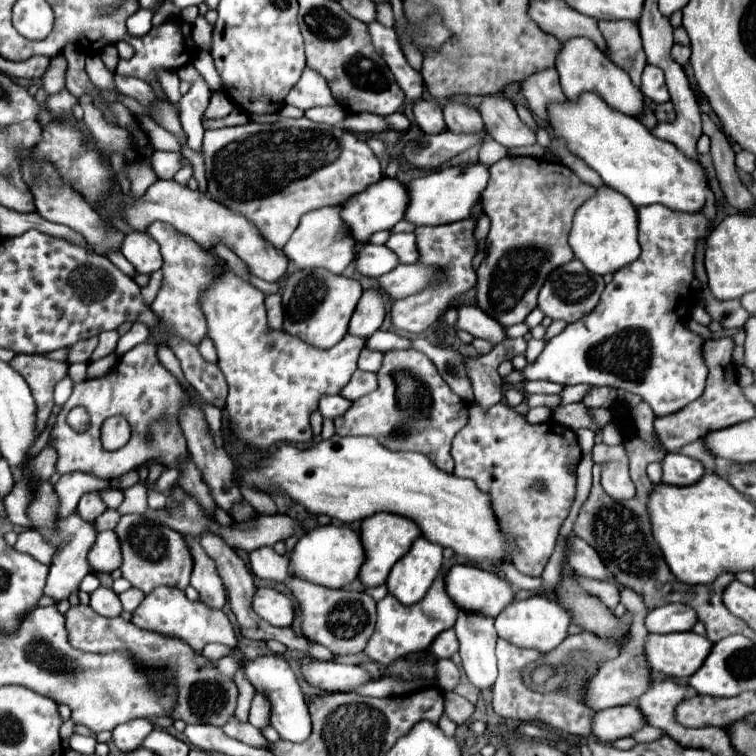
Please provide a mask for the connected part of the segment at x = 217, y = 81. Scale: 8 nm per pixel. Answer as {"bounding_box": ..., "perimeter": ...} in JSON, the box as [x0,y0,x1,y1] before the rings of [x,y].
{"bounding_box":[193,50,224,91],"perimeter":[[[202,50],[198,58],[193,62],[193,65],[204,77],[212,91],[224,91],[224,85],[215,69],[213,59],[209,51]]]}

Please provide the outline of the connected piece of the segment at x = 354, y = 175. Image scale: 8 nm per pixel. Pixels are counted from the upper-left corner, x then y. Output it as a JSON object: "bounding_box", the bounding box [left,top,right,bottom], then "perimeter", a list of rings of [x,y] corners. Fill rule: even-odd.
{"bounding_box":[202,117,382,249],"perimeter":[[[306,117],[280,119],[272,125],[248,121],[246,125],[238,127],[206,131],[202,153],[206,163],[208,195],[212,199],[218,199],[218,203],[222,203],[224,207],[230,207],[230,211],[238,211],[238,215],[250,219],[260,235],[276,249],[282,249],[286,245],[302,215],[306,215],[308,211],[328,205],[342,205],[348,197],[364,191],[368,185],[382,179],[380,161],[364,139],[348,129],[314,123]]]}

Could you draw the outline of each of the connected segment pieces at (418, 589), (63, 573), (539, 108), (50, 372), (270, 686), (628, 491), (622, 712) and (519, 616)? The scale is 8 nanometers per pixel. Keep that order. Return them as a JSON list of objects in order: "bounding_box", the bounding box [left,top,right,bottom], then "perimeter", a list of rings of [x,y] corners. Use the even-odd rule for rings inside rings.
[{"bounding_box":[386,537,442,605],"perimeter":[[[418,537],[410,551],[390,569],[386,579],[388,593],[392,593],[404,605],[414,605],[426,595],[432,581],[440,575],[440,569],[442,547]]]},{"bounding_box":[42,511,98,601],"perimeter":[[[74,511],[72,515],[68,515],[66,519],[60,519],[60,523],[58,523],[58,533],[60,533],[60,535],[42,531],[44,539],[50,541],[50,543],[56,547],[56,555],[54,555],[54,559],[52,559],[52,565],[50,565],[48,583],[46,583],[46,587],[44,587],[44,595],[54,597],[56,601],[68,599],[68,595],[78,589],[82,577],[90,573],[90,565],[88,565],[88,561],[86,561],[86,555],[88,555],[90,547],[94,545],[96,535],[98,535],[98,533],[94,531],[94,523],[84,523],[84,519],[82,519],[76,511]]]},{"bounding_box":[522,69,566,123],"perimeter":[[[544,69],[544,71],[530,75],[522,83],[522,93],[528,101],[530,111],[542,123],[548,123],[546,111],[548,111],[550,103],[564,103],[566,101],[564,93],[560,89],[560,83],[558,83],[558,71],[556,69]]]},{"bounding_box":[10,353,68,431],"perimeter":[[[18,353],[10,365],[26,379],[26,383],[32,389],[32,395],[36,399],[38,405],[38,421],[36,427],[38,431],[44,429],[52,407],[54,407],[54,385],[68,373],[68,363],[62,361],[54,361],[46,355],[22,355]]]},{"bounding_box":[246,655,310,743],"perimeter":[[[262,655],[256,659],[250,659],[246,663],[246,675],[250,683],[256,689],[264,689],[266,695],[270,697],[272,703],[272,727],[280,733],[282,739],[292,741],[292,743],[302,743],[310,737],[310,713],[304,703],[304,695],[298,685],[298,677],[292,673],[290,665],[280,657],[280,655]]]},{"bounding_box":[592,444,636,501],"perimeter":[[[595,444],[592,448],[594,463],[606,463],[602,471],[602,487],[616,501],[634,497],[636,487],[629,475],[629,459],[623,444],[608,446]]]},{"bounding_box":[592,703,646,741],"perimeter":[[[636,703],[610,707],[596,711],[592,731],[600,741],[616,741],[620,737],[630,737],[646,725],[642,711],[638,711]]]},{"bounding_box":[496,595,572,653],"perimeter":[[[534,595],[534,597],[522,599],[522,601],[510,603],[496,617],[496,631],[498,631],[498,637],[514,643],[516,647],[538,649],[540,653],[548,653],[548,651],[556,649],[566,639],[570,621],[572,621],[570,613],[558,601],[542,597],[542,595]]]}]

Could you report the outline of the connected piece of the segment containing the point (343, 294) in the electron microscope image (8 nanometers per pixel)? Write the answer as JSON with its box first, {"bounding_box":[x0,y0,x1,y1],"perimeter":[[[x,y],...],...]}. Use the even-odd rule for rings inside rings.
{"bounding_box":[282,269,362,349],"perimeter":[[[324,269],[294,271],[286,279],[286,287],[282,293],[284,331],[318,349],[330,349],[346,335],[348,321],[354,313],[360,295],[362,295],[362,287],[356,279],[332,275]]]}

